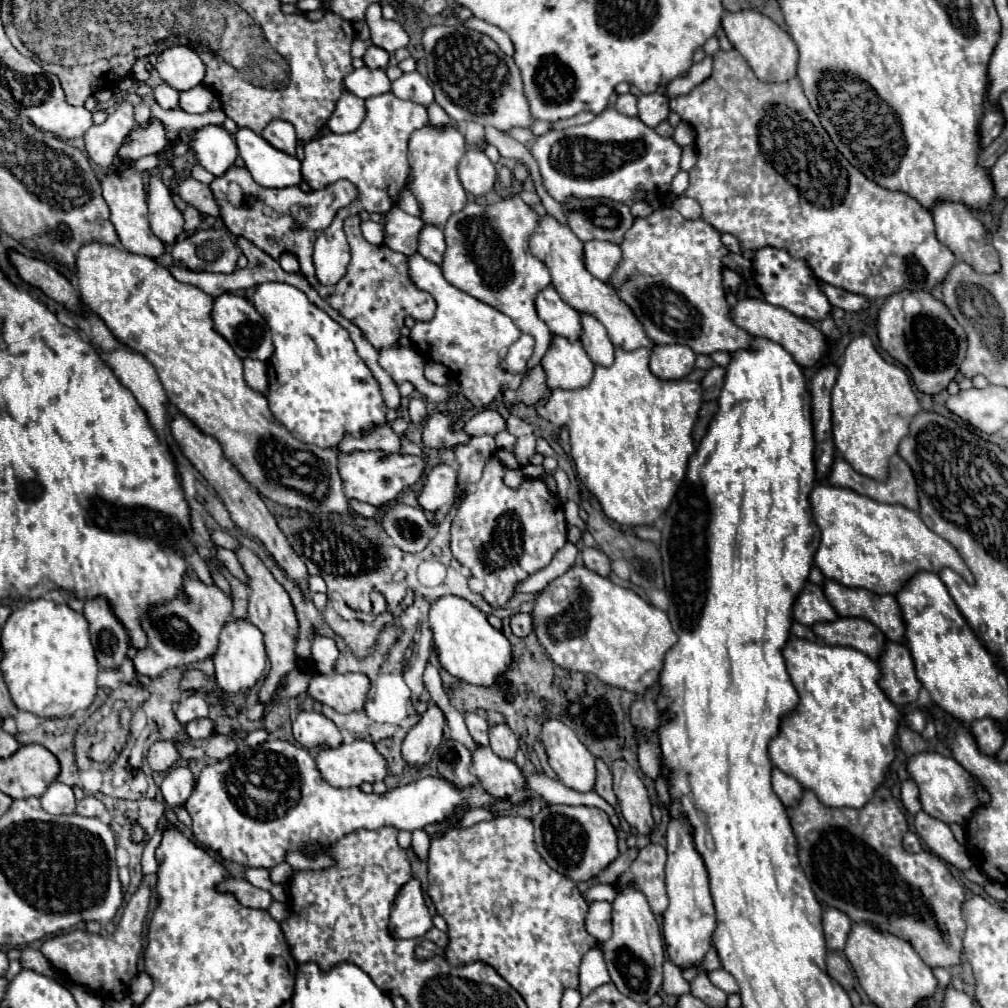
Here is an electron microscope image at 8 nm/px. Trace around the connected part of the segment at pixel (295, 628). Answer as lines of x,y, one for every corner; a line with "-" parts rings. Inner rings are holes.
239,548
235,550
239,556
239,562
243,564
245,572
249,574
249,588
253,590
251,598
249,598
249,620
261,630
263,640
265,640
265,648
267,648
267,656
271,660
271,672
263,682
263,688
259,692
259,700
261,702
269,702
271,698
267,698
267,690
275,690
277,682
295,668
295,642
297,642
297,634
299,634
299,622
295,616
295,608
293,602
289,598
289,594
285,592
285,588
273,578
273,574
267,570
267,566
259,560
259,556
255,556
251,550
247,548

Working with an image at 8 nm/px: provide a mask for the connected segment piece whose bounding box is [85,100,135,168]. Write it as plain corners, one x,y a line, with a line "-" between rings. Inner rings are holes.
125,100
117,104
117,110
109,114
109,118
101,126
91,126
87,130
85,148
89,158
101,168
111,166
117,156
117,148
123,142
123,136
127,136
127,128
133,126
133,106

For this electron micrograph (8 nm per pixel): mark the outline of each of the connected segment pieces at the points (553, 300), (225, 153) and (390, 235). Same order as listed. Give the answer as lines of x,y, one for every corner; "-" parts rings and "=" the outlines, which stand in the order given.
543,288
535,300
535,308
553,334
571,342
581,338
581,314
561,300
555,288
=
203,126
191,134
189,150
197,162
215,176
221,176
237,158
237,144
223,126
=
395,206
385,218
385,246
405,256
413,256
419,246
419,232
425,222
419,216
405,214
399,206

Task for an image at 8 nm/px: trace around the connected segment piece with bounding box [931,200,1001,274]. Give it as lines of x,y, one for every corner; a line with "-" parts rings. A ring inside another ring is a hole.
937,200
931,214
935,220
935,230
937,230
939,242
945,244
957,256
957,260
971,264
981,274
997,274
999,272
999,268
1001,268
999,254
995,252
995,248
991,248
991,242
987,238
983,224
971,214
969,208
965,208
963,204
947,202
947,200

